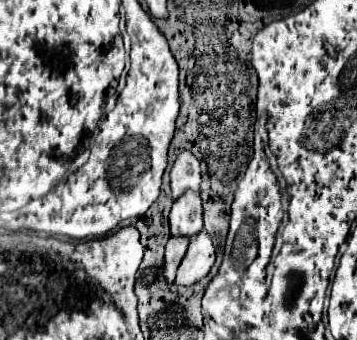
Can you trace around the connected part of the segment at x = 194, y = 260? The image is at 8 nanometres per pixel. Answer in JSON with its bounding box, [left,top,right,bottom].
[176,231,214,287]

